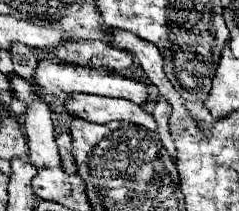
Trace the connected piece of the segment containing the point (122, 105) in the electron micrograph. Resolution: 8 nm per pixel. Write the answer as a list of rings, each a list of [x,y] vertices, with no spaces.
[[[76,93],[76,95],[68,95],[64,107],[68,115],[80,117],[92,123],[110,123],[114,119],[124,119],[136,125],[144,125],[150,131],[156,131],[158,127],[150,113],[146,113],[140,105],[128,103],[126,99]]]

